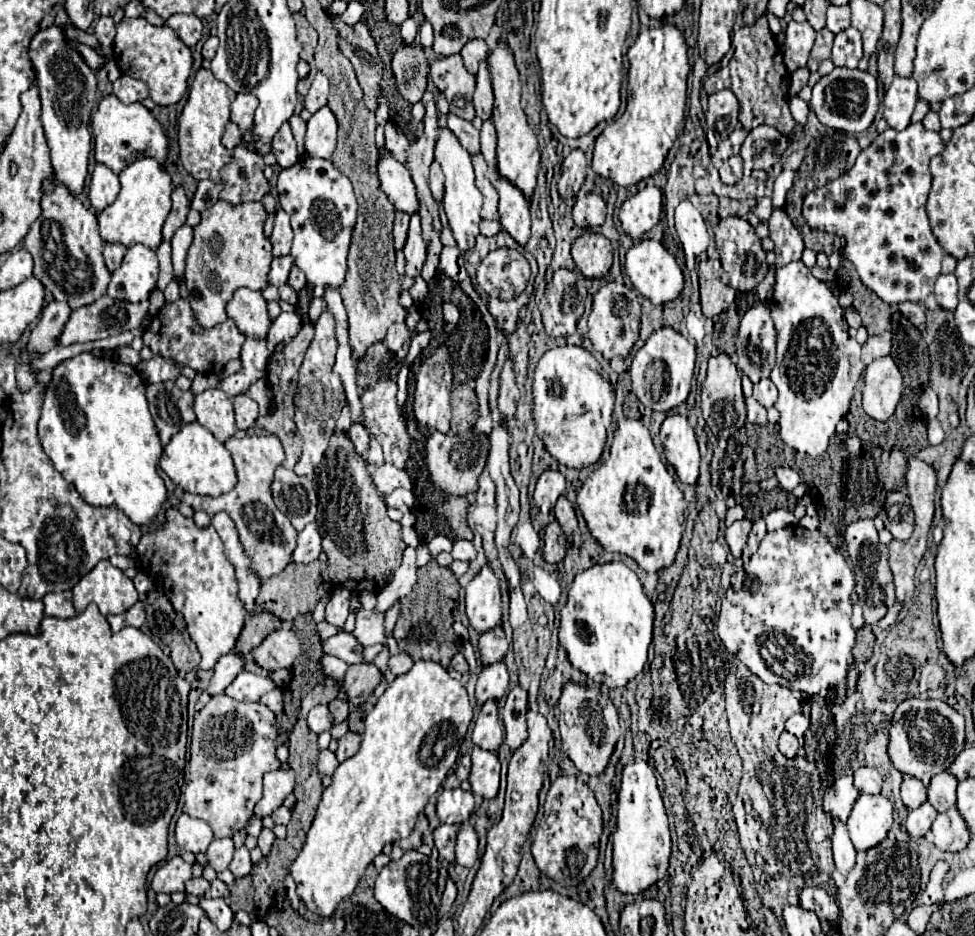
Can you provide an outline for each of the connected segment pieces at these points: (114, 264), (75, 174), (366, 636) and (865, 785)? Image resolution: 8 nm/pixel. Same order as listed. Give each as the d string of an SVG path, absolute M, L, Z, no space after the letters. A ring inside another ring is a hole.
M107 243L107 245L105 245L105 253L103 253L103 255L105 255L107 269L109 269L111 273L121 265L125 253L127 253L127 247L125 247L125 245L119 245L119 243Z
M51 25L47 29L41 29L31 39L29 57L37 73L39 97L43 103L41 123L45 129L47 145L51 149L51 163L55 175L73 195L79 195L87 177L87 163L91 151L89 117L97 99L97 79L85 59L69 43L71 39L67 39L65 29Z
M353 599L351 607L357 609L357 625L353 629L353 635L359 639L359 643L365 647L385 643L385 627L383 627L385 613L375 613L375 609L365 611L359 599Z
M861 767L855 771L855 787L859 789L859 793L879 793L881 791L881 775L875 767Z

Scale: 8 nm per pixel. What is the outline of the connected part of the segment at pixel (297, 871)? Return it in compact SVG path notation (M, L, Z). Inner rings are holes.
M417 661L409 673L397 677L385 689L377 705L365 717L365 733L359 751L335 769L333 783L323 791L303 849L291 865L297 897L309 911L325 919L331 917L337 905L355 891L365 867L381 853L381 849L413 831L419 811L423 811L429 797L439 789L447 771L457 761L459 745L471 719L473 709L463 683L453 679L447 669L435 661Z

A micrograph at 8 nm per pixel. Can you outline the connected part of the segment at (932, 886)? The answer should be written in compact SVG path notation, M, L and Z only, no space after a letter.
M939 861L933 867L931 877L929 877L929 883L927 883L927 887L925 887L923 895L921 895L921 903L931 905L935 901L943 901L943 887L941 885L943 885L943 877L945 877L947 871L949 871L949 865L945 861Z

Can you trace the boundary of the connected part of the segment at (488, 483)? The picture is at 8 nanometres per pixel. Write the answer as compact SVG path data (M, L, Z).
M487 469L479 477L479 491L475 493L477 505L495 505L495 483L491 481Z

